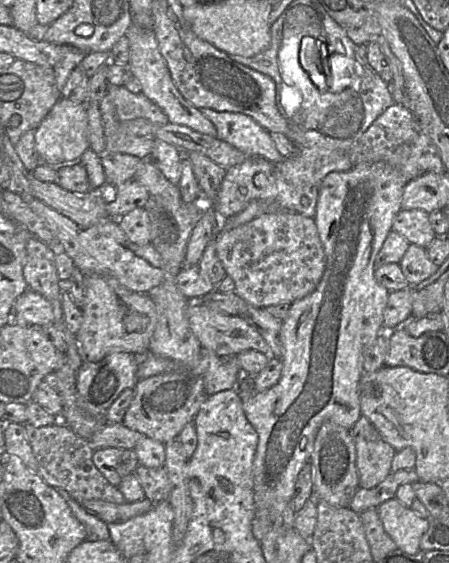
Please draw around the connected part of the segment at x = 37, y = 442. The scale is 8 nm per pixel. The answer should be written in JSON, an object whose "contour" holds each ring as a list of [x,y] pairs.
{"contour":[[[62,424],[35,427],[24,425],[24,432],[38,461],[37,474],[51,486],[65,490],[77,502],[103,500],[122,504],[126,500],[120,490],[112,485],[93,463],[94,449],[88,441],[77,436],[69,427]]]}

